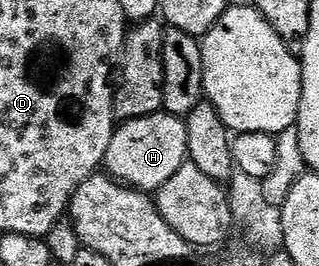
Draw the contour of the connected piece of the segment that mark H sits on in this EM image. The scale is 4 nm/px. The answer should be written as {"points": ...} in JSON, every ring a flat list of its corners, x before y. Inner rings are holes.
{"points":[[168,112,144,115,144,119,123,121,108,143,104,169,115,181,129,185,139,191,157,191,161,185,168,183,182,165,187,164,188,131,185,120,173,117]]}

